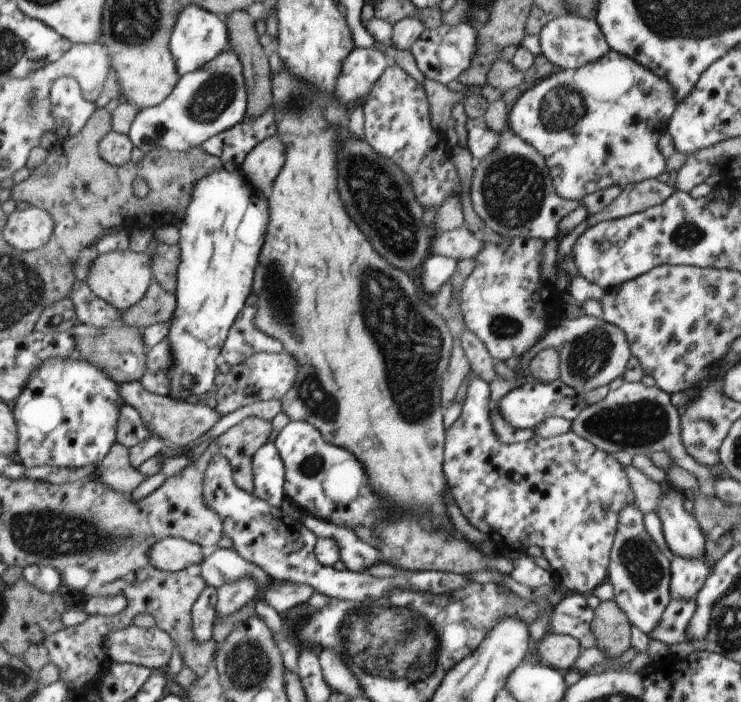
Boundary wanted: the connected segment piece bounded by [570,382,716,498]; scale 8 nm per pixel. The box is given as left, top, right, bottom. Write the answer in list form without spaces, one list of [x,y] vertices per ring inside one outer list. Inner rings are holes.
[[[625,382],[620,388],[609,391],[604,400],[582,408],[582,412],[572,420],[570,431],[588,440],[598,450],[607,453],[628,452],[630,455],[638,456],[638,454],[666,452],[672,456],[674,464],[696,476],[699,494],[714,498],[716,476],[711,468],[698,464],[686,452],[679,436],[679,424],[679,410],[672,404],[671,394],[660,390],[657,385],[649,387],[641,382]]]

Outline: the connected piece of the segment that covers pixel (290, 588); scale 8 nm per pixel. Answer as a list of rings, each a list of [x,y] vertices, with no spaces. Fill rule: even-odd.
[[[273,582],[271,587],[262,591],[259,596],[265,600],[279,615],[284,616],[296,606],[306,604],[316,590],[308,584],[296,584],[289,582]]]

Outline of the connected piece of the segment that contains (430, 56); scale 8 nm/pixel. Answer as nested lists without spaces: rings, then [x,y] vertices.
[[[464,21],[455,25],[443,24],[433,29],[425,28],[410,48],[420,72],[426,78],[434,80],[442,86],[456,80],[472,64],[472,58],[474,58],[476,50],[478,50],[477,27]]]

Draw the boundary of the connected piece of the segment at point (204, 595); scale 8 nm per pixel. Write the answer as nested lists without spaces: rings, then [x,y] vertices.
[[[206,585],[192,606],[192,628],[198,644],[212,639],[212,626],[216,618],[217,588]]]

